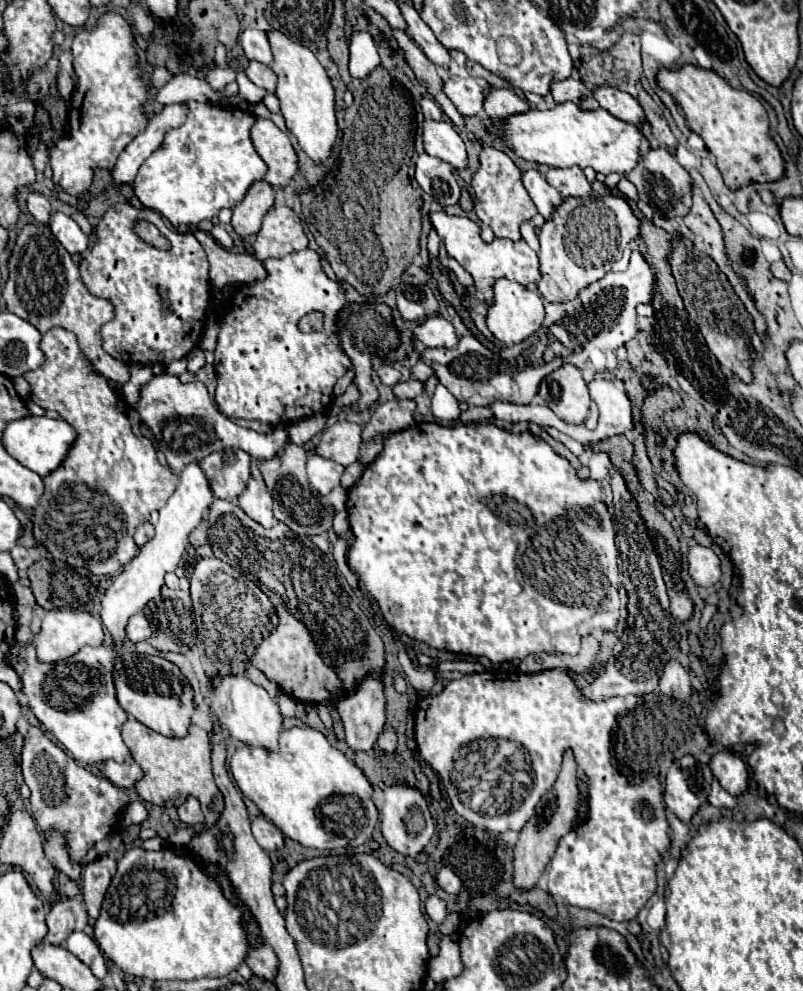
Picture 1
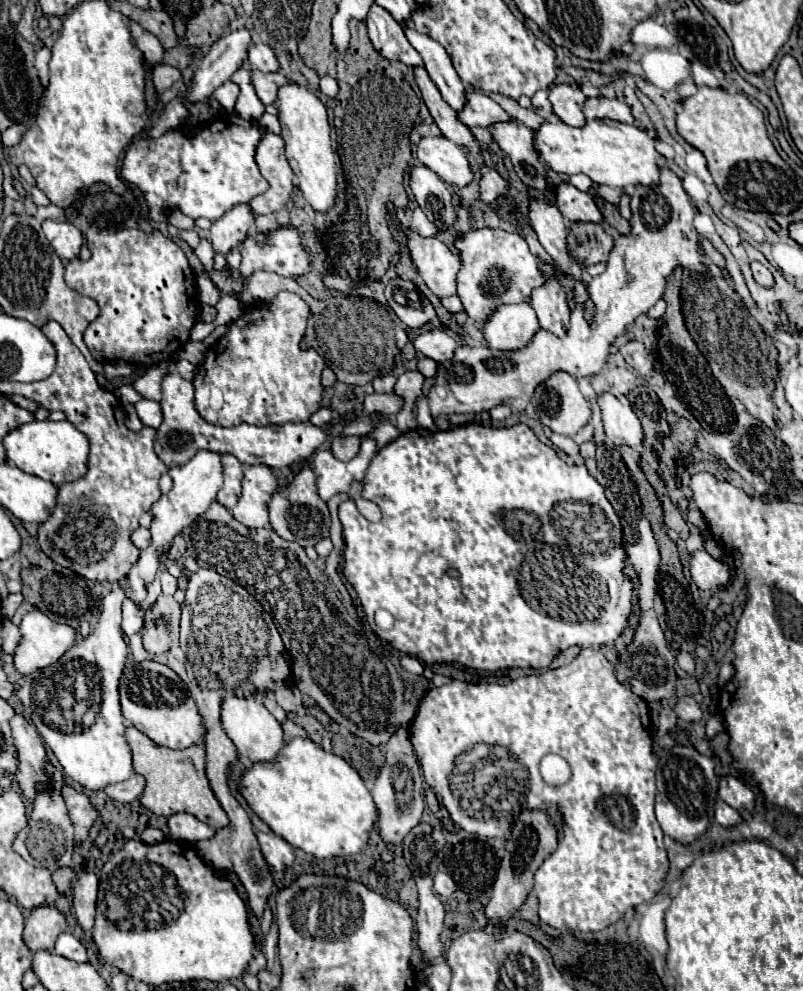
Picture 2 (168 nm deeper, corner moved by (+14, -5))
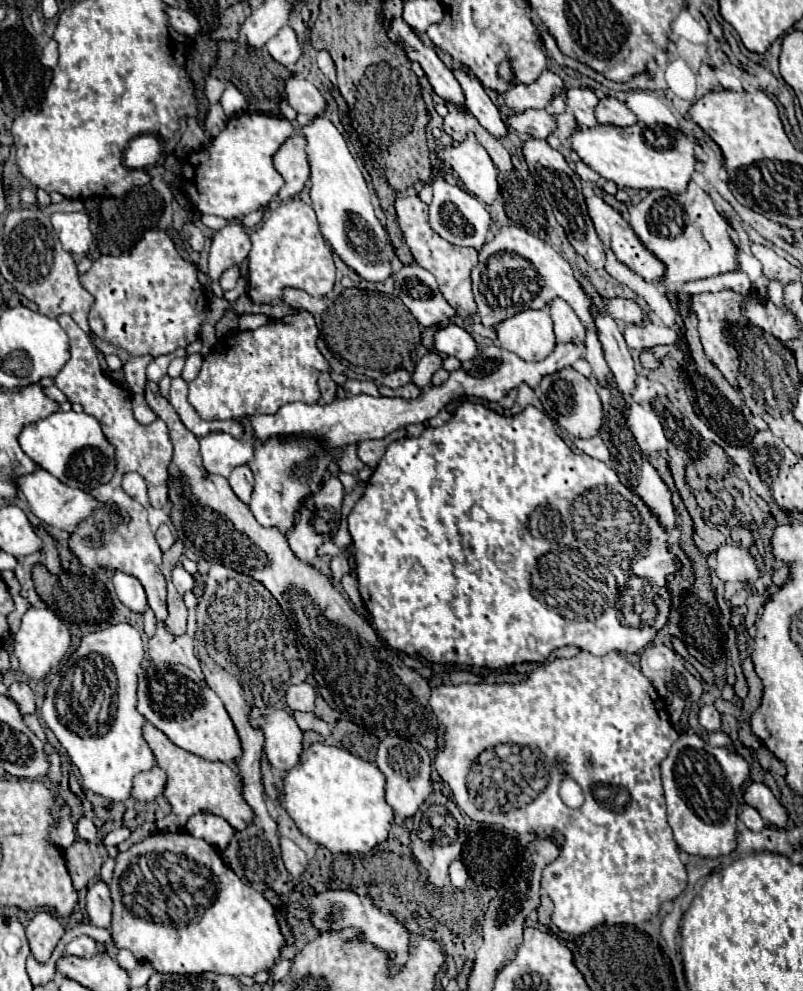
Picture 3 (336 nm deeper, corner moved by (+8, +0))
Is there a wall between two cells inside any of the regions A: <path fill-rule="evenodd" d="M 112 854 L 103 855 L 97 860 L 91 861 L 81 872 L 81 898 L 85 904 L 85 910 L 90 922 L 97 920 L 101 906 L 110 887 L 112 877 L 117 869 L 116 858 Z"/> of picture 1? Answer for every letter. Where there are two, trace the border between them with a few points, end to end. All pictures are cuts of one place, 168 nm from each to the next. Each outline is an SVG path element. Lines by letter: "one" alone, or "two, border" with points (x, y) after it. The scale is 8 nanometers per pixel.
A: one

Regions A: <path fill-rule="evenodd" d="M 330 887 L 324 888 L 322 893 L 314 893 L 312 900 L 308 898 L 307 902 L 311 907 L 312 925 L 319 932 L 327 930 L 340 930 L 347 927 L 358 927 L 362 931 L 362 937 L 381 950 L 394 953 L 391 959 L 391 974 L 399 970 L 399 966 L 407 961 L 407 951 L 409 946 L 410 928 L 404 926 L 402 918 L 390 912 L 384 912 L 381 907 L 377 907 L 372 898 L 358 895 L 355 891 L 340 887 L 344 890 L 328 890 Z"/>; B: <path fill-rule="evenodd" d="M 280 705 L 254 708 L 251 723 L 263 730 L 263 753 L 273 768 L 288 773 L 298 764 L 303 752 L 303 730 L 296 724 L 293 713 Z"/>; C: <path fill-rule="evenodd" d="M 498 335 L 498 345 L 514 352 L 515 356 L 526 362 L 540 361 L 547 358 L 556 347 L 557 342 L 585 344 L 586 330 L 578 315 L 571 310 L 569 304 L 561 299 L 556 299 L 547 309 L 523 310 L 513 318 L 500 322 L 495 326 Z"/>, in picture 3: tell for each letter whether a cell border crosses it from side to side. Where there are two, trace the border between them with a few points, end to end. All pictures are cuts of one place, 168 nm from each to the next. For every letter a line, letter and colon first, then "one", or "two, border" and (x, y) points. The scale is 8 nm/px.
A: one
B: one
C: two, border (547, 308), (552, 320), (553, 334), (557, 341)

